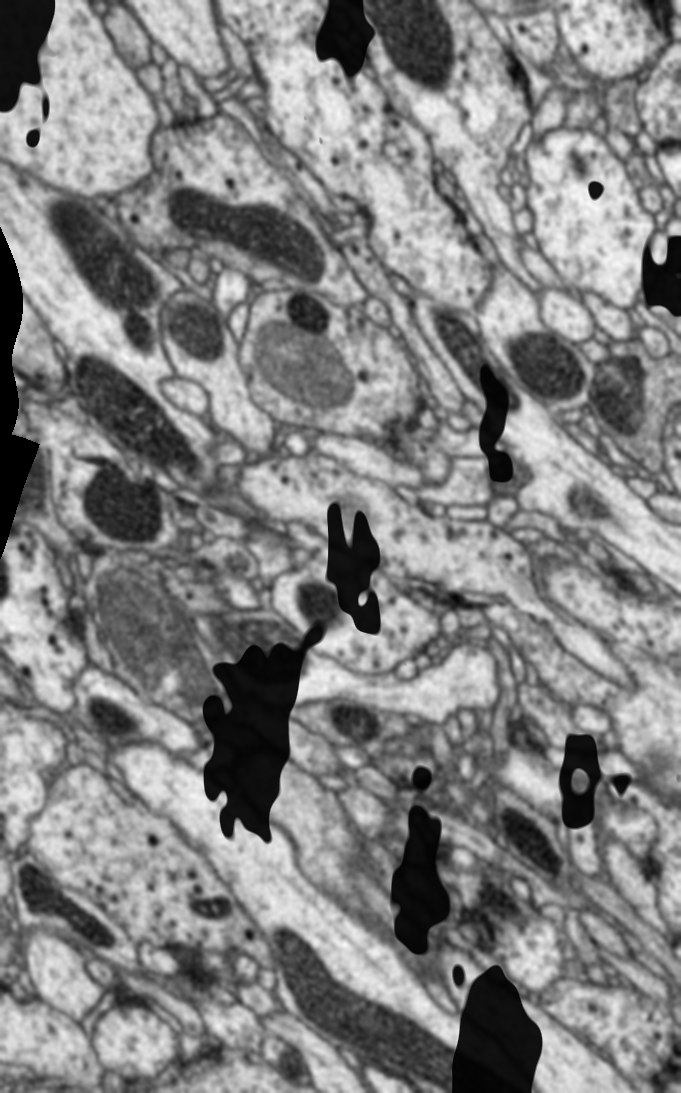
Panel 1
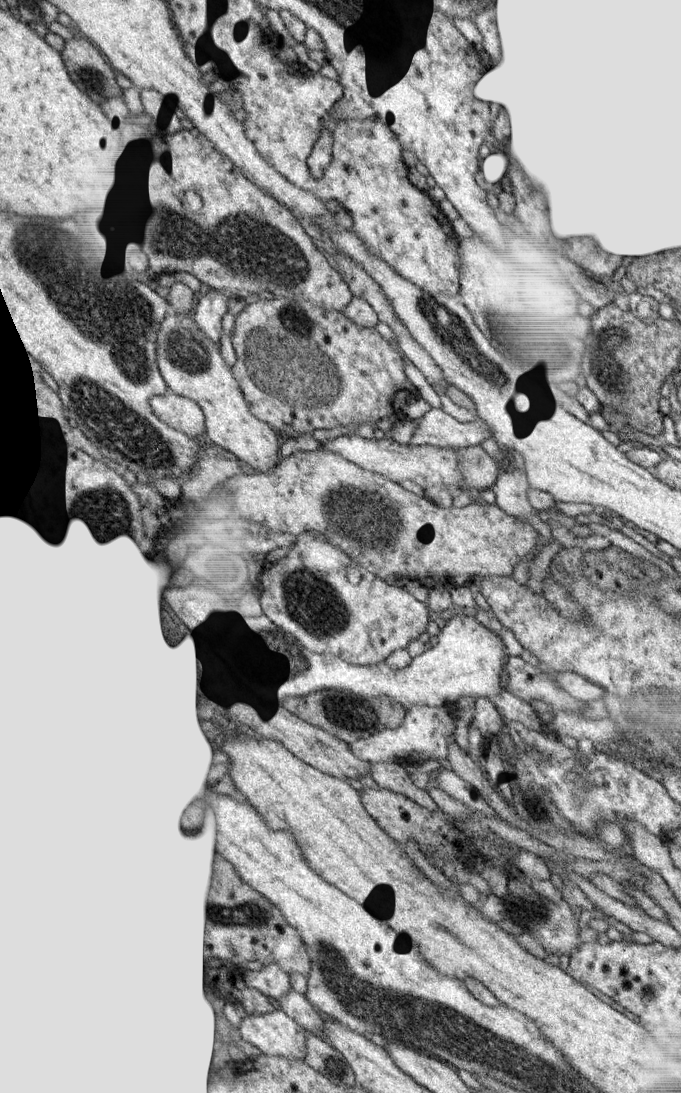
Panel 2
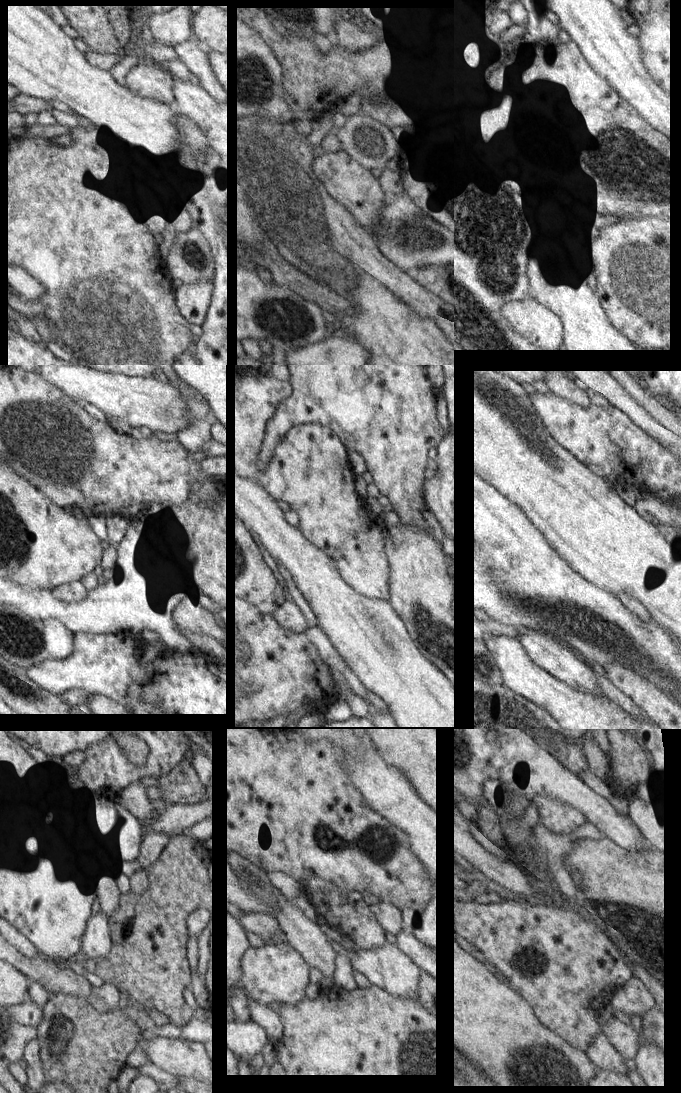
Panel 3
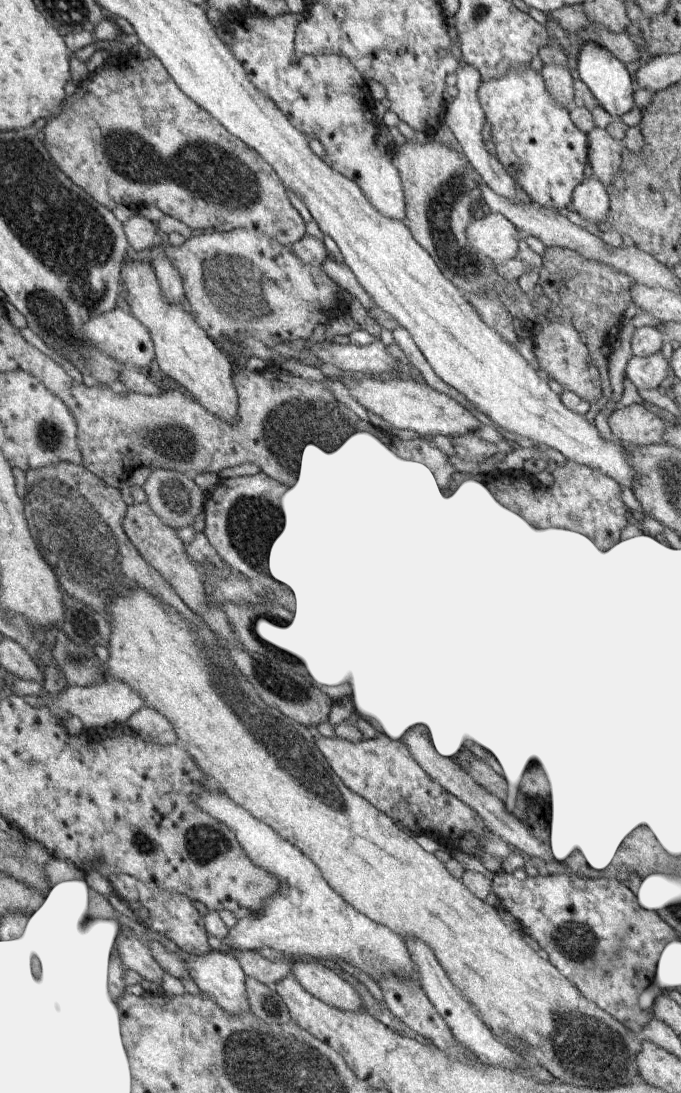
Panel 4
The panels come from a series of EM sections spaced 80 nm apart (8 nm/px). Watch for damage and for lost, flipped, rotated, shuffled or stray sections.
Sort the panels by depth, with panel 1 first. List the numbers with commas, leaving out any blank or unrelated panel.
1, 2, 3, 4

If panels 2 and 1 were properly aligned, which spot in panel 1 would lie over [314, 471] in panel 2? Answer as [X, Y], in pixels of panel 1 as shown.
[310, 466]

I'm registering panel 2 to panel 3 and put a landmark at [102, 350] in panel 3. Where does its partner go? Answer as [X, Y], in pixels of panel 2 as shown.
[655, 748]

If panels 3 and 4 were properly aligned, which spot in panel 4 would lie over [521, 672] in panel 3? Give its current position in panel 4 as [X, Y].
[305, 1007]

